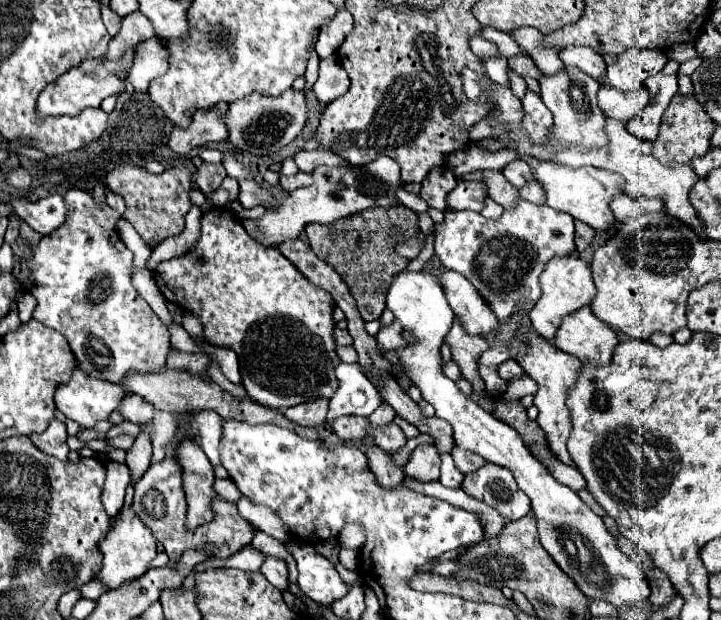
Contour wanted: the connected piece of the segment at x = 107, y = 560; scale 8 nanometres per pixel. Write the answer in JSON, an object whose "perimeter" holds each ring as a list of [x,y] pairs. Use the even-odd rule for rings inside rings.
{"perimeter":[[[124,505],[120,513],[112,521],[112,529],[108,531],[108,537],[100,541],[100,551],[104,555],[102,571],[98,573],[98,579],[108,587],[116,589],[128,579],[136,579],[148,571],[148,563],[156,557],[156,539],[152,537],[152,531],[136,517],[130,505]]]}

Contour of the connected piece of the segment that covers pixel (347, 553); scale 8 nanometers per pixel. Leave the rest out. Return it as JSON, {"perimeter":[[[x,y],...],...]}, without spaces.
{"perimeter":[[[340,549],[340,563],[346,567],[346,569],[350,569],[350,571],[354,571],[356,567],[358,567],[358,551],[354,551],[354,549]]]}

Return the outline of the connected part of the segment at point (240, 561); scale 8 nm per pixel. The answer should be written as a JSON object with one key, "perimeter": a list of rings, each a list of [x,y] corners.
{"perimeter":[[[248,545],[232,555],[232,558],[221,560],[212,558],[195,566],[192,572],[186,577],[182,584],[183,589],[192,589],[194,587],[194,576],[198,572],[207,570],[207,568],[236,568],[244,571],[259,571],[264,561],[264,555],[252,545]]]}

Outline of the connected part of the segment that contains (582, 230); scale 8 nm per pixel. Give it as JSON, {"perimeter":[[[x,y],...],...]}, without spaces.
{"perimeter":[[[576,221],[576,249],[584,251],[594,237],[594,229],[582,221]]]}

